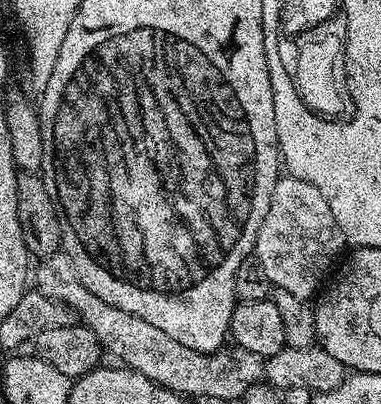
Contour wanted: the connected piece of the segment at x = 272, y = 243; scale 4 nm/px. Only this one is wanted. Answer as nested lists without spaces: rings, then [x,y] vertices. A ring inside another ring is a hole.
[[[279,176],[253,251],[271,286],[283,288],[296,297],[312,298],[314,292],[317,294],[323,288],[326,272],[335,268],[334,260],[341,255],[342,245],[342,232],[336,219],[332,219],[332,207],[324,203],[324,195],[304,179]]]

